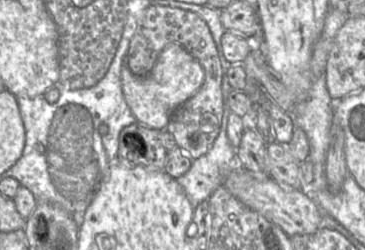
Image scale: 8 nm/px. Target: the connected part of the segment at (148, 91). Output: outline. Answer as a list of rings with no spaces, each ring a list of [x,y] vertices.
[[[178,44],[165,47],[146,76],[139,77],[132,73],[126,57],[121,69],[123,95],[136,121],[161,131],[166,129],[172,112],[200,89],[204,78],[204,70],[198,60]]]

